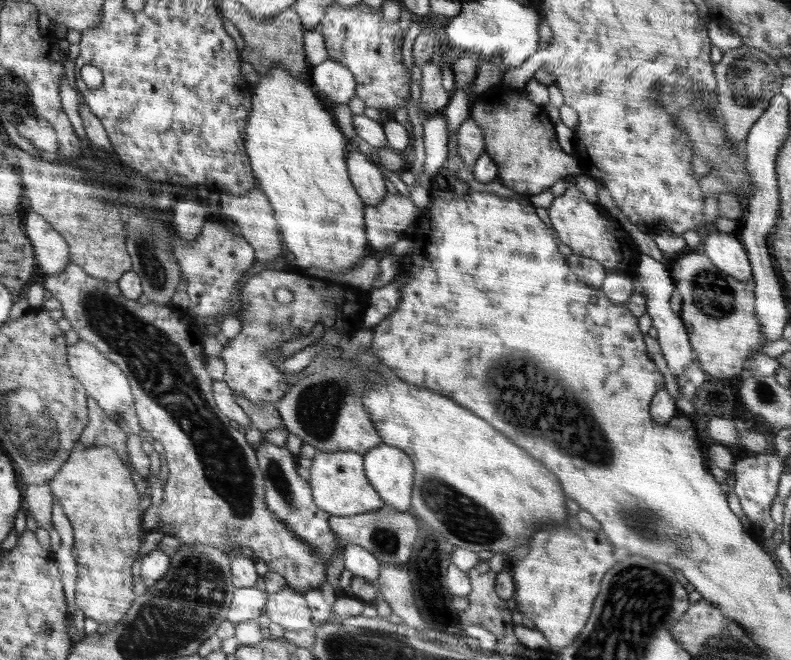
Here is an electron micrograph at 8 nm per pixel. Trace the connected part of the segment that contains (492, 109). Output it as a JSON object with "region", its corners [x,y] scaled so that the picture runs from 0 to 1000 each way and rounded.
{"region":[[[633,121],[625,135],[602,142],[594,161],[594,179],[602,183],[602,189],[612,203],[613,233],[627,247],[630,255],[628,273],[637,283],[669,300],[671,295],[694,288],[700,277],[717,268],[728,270],[736,264],[731,244],[708,226],[702,203],[702,188],[695,183],[689,164],[673,155],[665,145],[662,135],[641,132]]]}

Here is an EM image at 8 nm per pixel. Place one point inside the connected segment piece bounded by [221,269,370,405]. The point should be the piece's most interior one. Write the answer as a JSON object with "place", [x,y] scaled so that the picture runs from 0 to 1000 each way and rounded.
{"place":[336,489]}

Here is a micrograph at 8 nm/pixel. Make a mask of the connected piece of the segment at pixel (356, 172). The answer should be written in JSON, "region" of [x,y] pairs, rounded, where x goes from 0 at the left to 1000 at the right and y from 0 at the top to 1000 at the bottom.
{"region":[[[441,230],[437,241],[442,276],[461,311],[477,311],[491,291],[484,264],[456,230]]]}

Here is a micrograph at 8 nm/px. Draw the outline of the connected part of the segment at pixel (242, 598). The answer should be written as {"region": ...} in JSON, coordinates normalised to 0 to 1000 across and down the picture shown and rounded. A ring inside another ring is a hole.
{"region":[[[330,886],[321,891],[301,891],[295,898],[292,917],[284,936],[296,947],[317,938],[326,938],[336,917],[338,897]]]}

